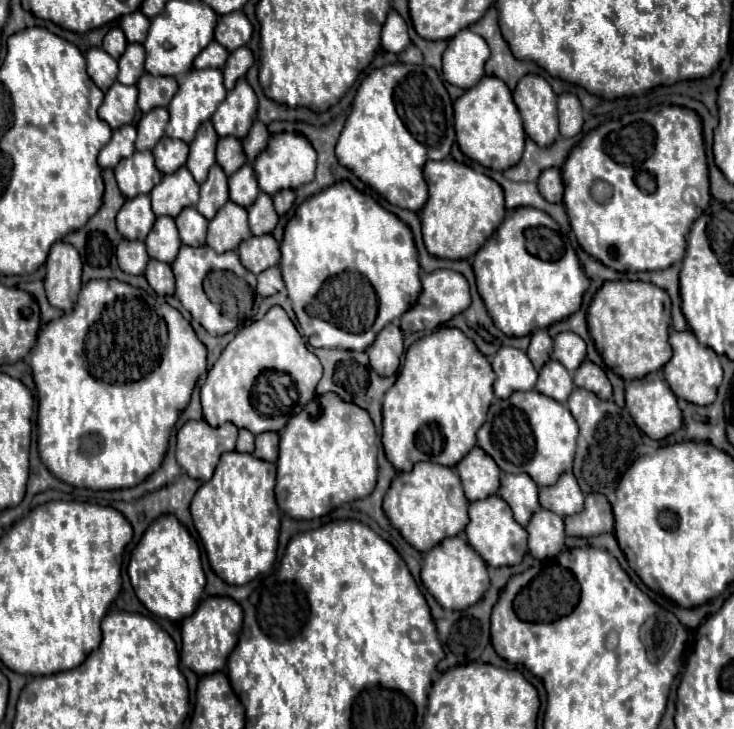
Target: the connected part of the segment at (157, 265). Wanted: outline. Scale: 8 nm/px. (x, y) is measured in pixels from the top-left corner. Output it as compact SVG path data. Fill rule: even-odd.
M150 258L144 276L156 294L174 294L174 276L172 268L166 262Z

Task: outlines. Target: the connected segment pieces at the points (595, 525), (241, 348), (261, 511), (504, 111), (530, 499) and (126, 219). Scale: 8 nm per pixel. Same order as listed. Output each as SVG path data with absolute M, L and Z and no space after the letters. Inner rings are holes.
M588 494L584 510L564 518L566 534L570 536L598 536L614 530L612 506L604 494Z
M272 306L272 308L270 308L270 310L268 310L268 312L266 312L266 316L264 316L264 318L260 318L260 320L256 320L256 322L252 322L252 324L248 324L248 326L242 326L242 328L240 328L240 330L238 330L238 334L236 334L236 336L234 336L234 340L232 340L232 342L230 342L230 344L228 344L228 346L226 346L226 348L224 348L224 352L222 352L222 354L220 354L220 358L218 358L218 362L216 362L216 364L214 364L214 366L212 366L212 370L210 370L210 372L208 372L208 378L206 378L206 382L204 382L204 386L202 386L202 390L200 390L200 400L202 400L202 410L204 410L204 420L206 420L206 422L208 422L208 424L210 424L210 426L220 426L220 424L224 424L224 422L232 422L232 424L234 424L234 426L236 426L236 428L248 428L248 430L250 430L250 432L252 432L252 434L260 434L260 432L280 432L280 430L282 430L282 428L284 428L284 424L286 424L286 420L288 420L288 418L290 418L290 416L294 416L294 414L296 414L296 412L300 412L300 408L302 408L302 406L304 406L304 404L306 404L306 402L308 402L308 400L312 400L312 396L314 396L314 394L316 394L316 384L318 384L318 380L320 380L320 376L322 376L322 364L320 364L320 360L318 360L318 358L316 358L316 356L314 356L314 354L312 354L312 352L310 352L310 350L308 350L308 348L306 348L306 342L304 342L304 340L302 340L302 336L300 336L300 334L298 334L298 330L296 330L296 326L294 326L294 324L292 324L292 320L290 320L290 318L288 318L288 314L286 314L286 312L284 312L284 308L280 308L280 306ZM268 368L272 368L272 370L276 370L276 372L288 372L288 376L292 376L292 380L294 380L294 384L296 384L296 392L298 392L298 398L296 398L296 408L286 408L286 406L284 406L284 408L276 408L276 410L268 410L268 412L260 412L260 410L258 410L258 408L256 408L256 396L252 396L252 390L254 390L254 386L252 386L252 384L254 384L254 380L256 380L256 376L258 376L258 374L260 374L260 372L262 372L262 370L268 370Z
M224 452L220 458L214 476L204 482L192 500L192 520L208 554L212 570L228 584L246 584L262 572L268 572L276 560L278 546L278 528L280 528L280 510L274 498L274 482L276 482L276 464L256 458L254 454L240 452Z
M484 76L454 102L454 128L460 150L492 170L506 170L520 162L526 142L520 112L512 100L510 88L496 76Z
M502 474L498 494L508 502L518 524L526 526L538 504L538 486L528 474Z
M138 194L134 198L128 198L116 216L118 232L128 240L144 240L154 220L156 220L156 214L152 212L148 194Z

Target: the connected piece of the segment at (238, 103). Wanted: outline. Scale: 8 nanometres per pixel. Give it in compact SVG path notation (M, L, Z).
M240 78L232 92L224 98L224 102L218 104L212 124L218 132L218 136L240 136L244 138L248 134L248 128L252 126L252 120L256 118L258 100L246 78Z

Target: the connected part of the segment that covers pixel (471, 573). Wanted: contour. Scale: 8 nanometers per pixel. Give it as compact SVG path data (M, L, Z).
M452 536L442 540L424 556L420 580L426 586L426 590L436 598L436 602L442 608L450 610L460 610L476 604L484 596L490 584L486 562L462 536Z

